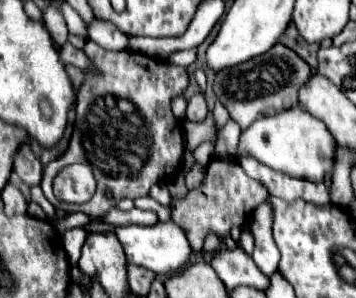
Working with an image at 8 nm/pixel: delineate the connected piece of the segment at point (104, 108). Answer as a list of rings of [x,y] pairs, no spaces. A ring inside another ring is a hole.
[[[88,40],[82,50],[102,70],[102,76],[86,74],[86,80],[78,90],[76,122],[70,146],[62,158],[44,168],[42,190],[54,208],[62,208],[64,212],[82,210],[90,220],[98,220],[122,198],[134,200],[148,196],[150,186],[156,184],[166,170],[168,174],[178,170],[184,154],[184,138],[182,126],[170,110],[170,100],[184,92],[188,86],[188,74],[182,66],[170,66],[164,60],[158,62],[132,50],[106,50],[92,40]],[[76,162],[90,164],[94,168],[98,188],[94,198],[86,204],[62,204],[52,194],[52,180],[64,166]],[[106,188],[112,190],[112,198],[104,196]]]

